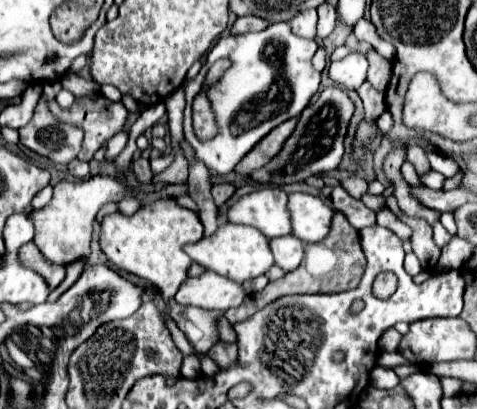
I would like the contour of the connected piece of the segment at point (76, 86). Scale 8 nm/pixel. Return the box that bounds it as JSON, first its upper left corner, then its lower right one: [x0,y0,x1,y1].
[61,72,99,98]

